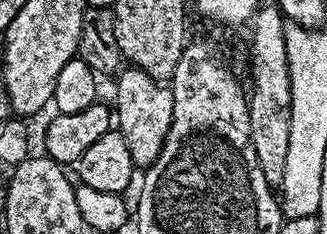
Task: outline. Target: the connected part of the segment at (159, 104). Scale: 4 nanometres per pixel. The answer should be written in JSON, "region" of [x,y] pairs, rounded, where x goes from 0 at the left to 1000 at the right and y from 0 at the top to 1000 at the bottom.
{"region":[[[401,278],[382,282],[352,325],[349,350],[355,350],[352,538],[376,577],[419,718],[450,722],[471,688],[483,688],[483,654],[495,654],[508,568],[520,568],[532,500],[526,376]]]}

